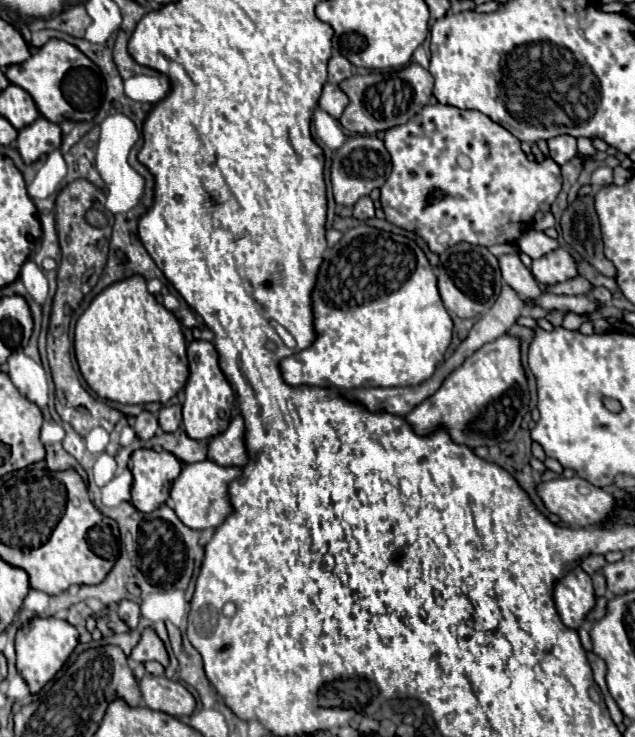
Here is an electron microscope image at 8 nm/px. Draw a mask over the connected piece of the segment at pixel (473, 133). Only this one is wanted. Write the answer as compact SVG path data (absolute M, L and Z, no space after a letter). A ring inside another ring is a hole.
M428 104L406 124L386 130L384 146L392 156L392 174L380 188L380 204L386 220L398 228L416 232L436 254L458 242L480 246L514 244L520 234L530 228L536 210L548 212L562 188L562 172L552 158L544 158L542 162L530 162L522 152L520 140L516 136L512 136L506 128L476 110ZM464 118L476 118L474 130L472 126L462 126L466 124Z

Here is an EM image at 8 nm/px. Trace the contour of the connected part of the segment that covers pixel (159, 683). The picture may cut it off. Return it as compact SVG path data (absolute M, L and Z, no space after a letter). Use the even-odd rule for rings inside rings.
M146 674L140 680L140 690L146 706L152 710L160 710L176 718L190 716L194 710L194 696L180 682L166 676Z

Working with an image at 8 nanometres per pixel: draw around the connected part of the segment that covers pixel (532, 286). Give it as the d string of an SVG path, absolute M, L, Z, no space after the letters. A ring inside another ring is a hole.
M516 254L500 256L498 260L500 260L500 270L502 270L504 282L512 290L516 290L522 298L536 298L542 294L538 282L534 280L530 270L520 262L520 258Z

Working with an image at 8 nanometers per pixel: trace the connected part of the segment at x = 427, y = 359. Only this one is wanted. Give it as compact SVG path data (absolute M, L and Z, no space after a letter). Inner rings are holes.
M370 226L346 230L342 240L324 252L324 262L320 264L316 286L312 290L312 312L312 346L280 360L280 372L288 386L318 386L328 390L418 386L432 376L452 340L452 318L440 300L436 276L424 252L406 236Z

